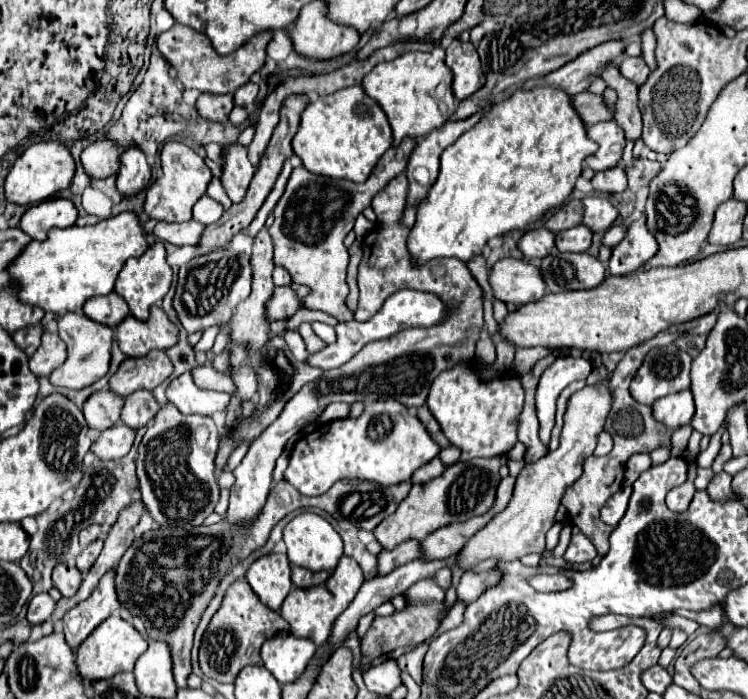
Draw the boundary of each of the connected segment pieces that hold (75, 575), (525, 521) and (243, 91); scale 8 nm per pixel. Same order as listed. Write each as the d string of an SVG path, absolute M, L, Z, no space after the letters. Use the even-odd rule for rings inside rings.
M57 564L57 568L53 570L53 582L55 588L65 596L71 598L77 594L79 586L81 586L81 572L77 572L77 568L73 564Z
M585 386L575 392L567 404L565 424L561 432L561 446L555 452L549 452L535 464L525 464L515 482L515 492L507 508L497 514L483 530L473 536L461 550L459 566L463 570L473 568L489 556L497 556L499 562L515 560L525 554L541 554L545 550L545 534L553 526L555 512L561 504L561 496L569 484L573 484L581 472L587 456L593 454L597 444L597 434L603 430L605 416L609 412L609 390L607 386Z
M247 82L245 86L241 86L241 88L233 94L235 104L237 104L237 106L243 106L243 108L251 108L251 106L255 104L257 92L259 92L259 86L253 84L253 82Z

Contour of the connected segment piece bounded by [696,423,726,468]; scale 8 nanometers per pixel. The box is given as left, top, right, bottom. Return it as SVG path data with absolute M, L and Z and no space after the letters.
M722 424L721 428L715 433L710 440L708 447L702 451L697 458L697 465L703 468L711 468L713 462L721 448L721 436L726 431L726 424Z

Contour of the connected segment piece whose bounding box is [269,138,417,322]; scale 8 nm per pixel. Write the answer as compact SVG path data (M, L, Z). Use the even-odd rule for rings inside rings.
M405 138L397 148L389 148L389 152L385 152L385 156L381 156L381 160L377 162L377 168L373 168L371 176L361 184L311 174L303 166L293 170L285 194L273 210L275 222L269 228L269 234L275 246L275 264L283 266L291 274L295 284L307 284L313 290L303 300L303 306L307 310L327 312L329 316L337 318L337 322L353 320L353 312L345 304L345 298L349 294L349 286L345 282L349 254L343 240L353 230L357 214L361 214L363 208L371 206L373 196L389 184L387 180L393 180L405 170L415 144L417 140Z

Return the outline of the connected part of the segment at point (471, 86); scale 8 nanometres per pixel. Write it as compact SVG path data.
M455 38L447 48L445 64L453 72L453 92L459 100L469 98L481 84L485 84L485 76L481 72L479 54L471 42L461 42Z

